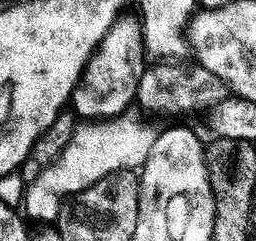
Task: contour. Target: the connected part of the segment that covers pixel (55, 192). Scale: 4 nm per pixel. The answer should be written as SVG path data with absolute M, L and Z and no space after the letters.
M123 113L119 116L90 121L90 129L86 129L86 135L90 131L90 143L88 143L88 137L86 137L86 151L84 151L84 155L72 155L70 153L70 167L51 167L51 165L45 167L38 178L25 188L25 196L22 202L23 209L25 208L32 218L42 219L38 221L44 223L53 222L60 211L60 205L69 195L76 195L82 189L88 188L94 181L100 180L111 172L137 170L142 167L146 157L149 156L150 149L153 148L158 131L157 128L154 129L140 118L130 116L131 114Z

